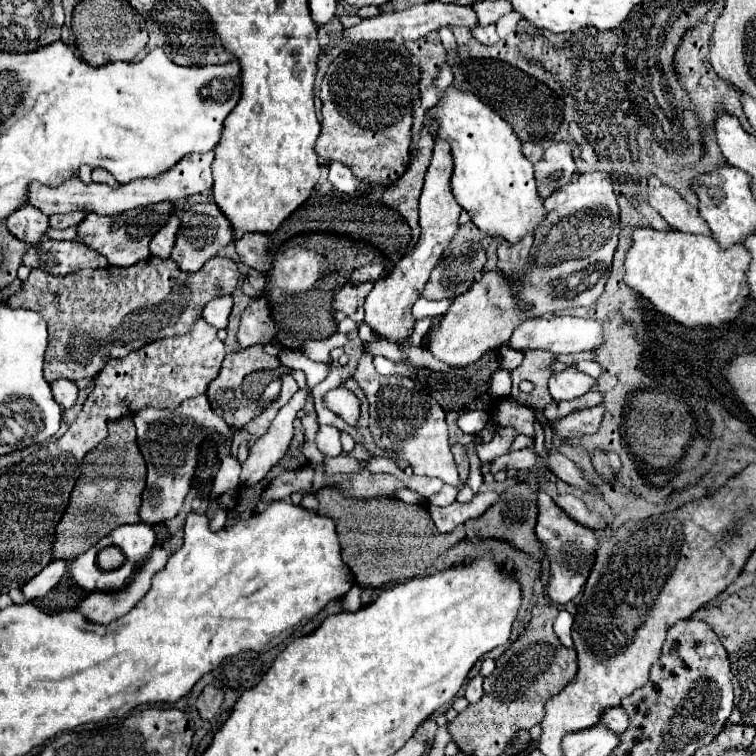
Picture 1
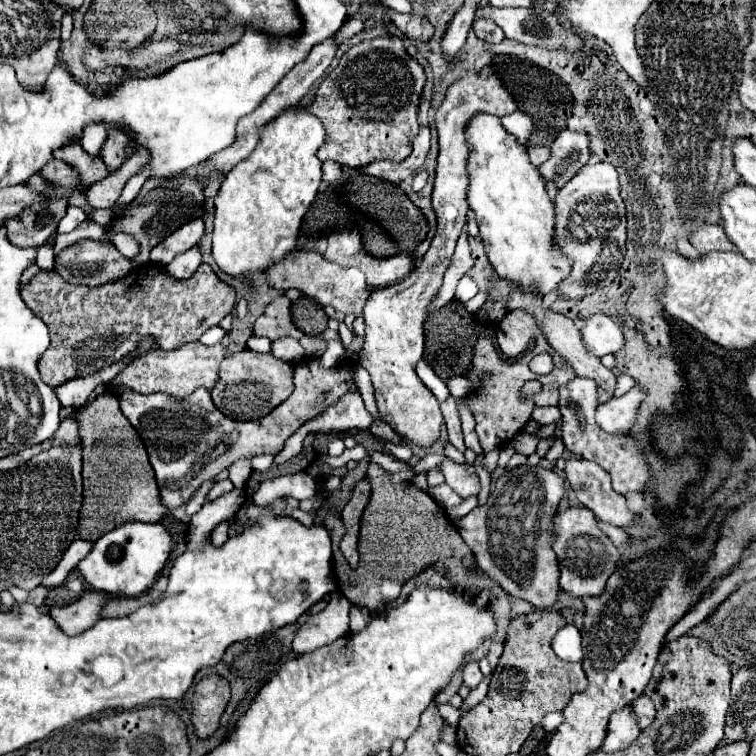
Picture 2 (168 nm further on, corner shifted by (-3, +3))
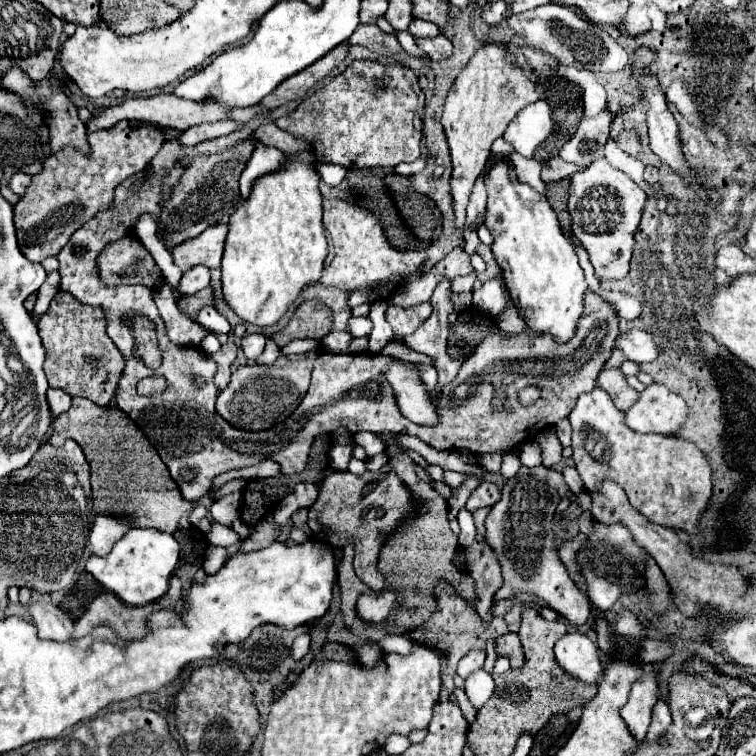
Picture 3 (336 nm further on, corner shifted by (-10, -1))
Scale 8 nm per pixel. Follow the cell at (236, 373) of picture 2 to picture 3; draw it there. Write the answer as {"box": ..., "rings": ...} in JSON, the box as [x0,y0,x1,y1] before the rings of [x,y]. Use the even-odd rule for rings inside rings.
{"box":[216,350,314,430],"rings":[[[314,350],[306,354],[284,356],[270,366],[266,364],[238,366],[232,372],[232,380],[226,386],[226,390],[218,394],[218,400],[216,400],[218,414],[224,420],[228,420],[232,426],[242,430],[266,430],[284,422],[296,410],[296,406],[300,404],[302,396],[308,390],[312,362],[314,362]],[[282,380],[290,384],[278,384]]]}

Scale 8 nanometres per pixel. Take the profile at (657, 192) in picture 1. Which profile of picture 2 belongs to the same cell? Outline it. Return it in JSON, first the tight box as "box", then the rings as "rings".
{"box":[691,224,735,254],"rings":[[[701,224],[693,236],[691,244],[699,250],[699,254],[709,254],[709,252],[735,252],[735,246],[731,246],[729,238],[725,236],[723,228],[719,224]]]}

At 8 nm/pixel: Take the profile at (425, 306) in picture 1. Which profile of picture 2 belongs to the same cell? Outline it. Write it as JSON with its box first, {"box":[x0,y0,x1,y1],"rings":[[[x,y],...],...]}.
{"box":[457,276,479,302],"rings":[[[465,276],[465,278],[459,282],[459,286],[457,286],[457,296],[459,296],[463,302],[471,300],[477,292],[479,292],[479,286],[477,286],[469,276]]]}

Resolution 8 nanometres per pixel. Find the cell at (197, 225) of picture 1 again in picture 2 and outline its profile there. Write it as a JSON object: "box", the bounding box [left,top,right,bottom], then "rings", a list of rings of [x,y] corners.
{"box":[165,248,201,280],"rings":[[[191,248],[183,254],[179,254],[171,264],[167,264],[165,268],[169,270],[169,274],[175,280],[189,280],[193,276],[193,272],[201,266],[201,252],[199,248]]]}

